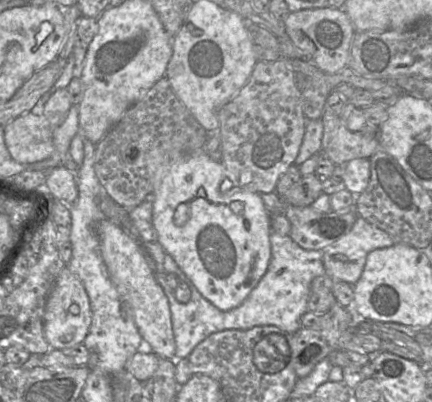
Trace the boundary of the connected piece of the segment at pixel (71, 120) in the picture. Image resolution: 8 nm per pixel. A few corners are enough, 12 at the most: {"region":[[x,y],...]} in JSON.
{"region":[[71,105],[64,121],[53,129],[54,153],[28,164],[50,171],[62,166],[70,143],[79,133],[79,105]]}

